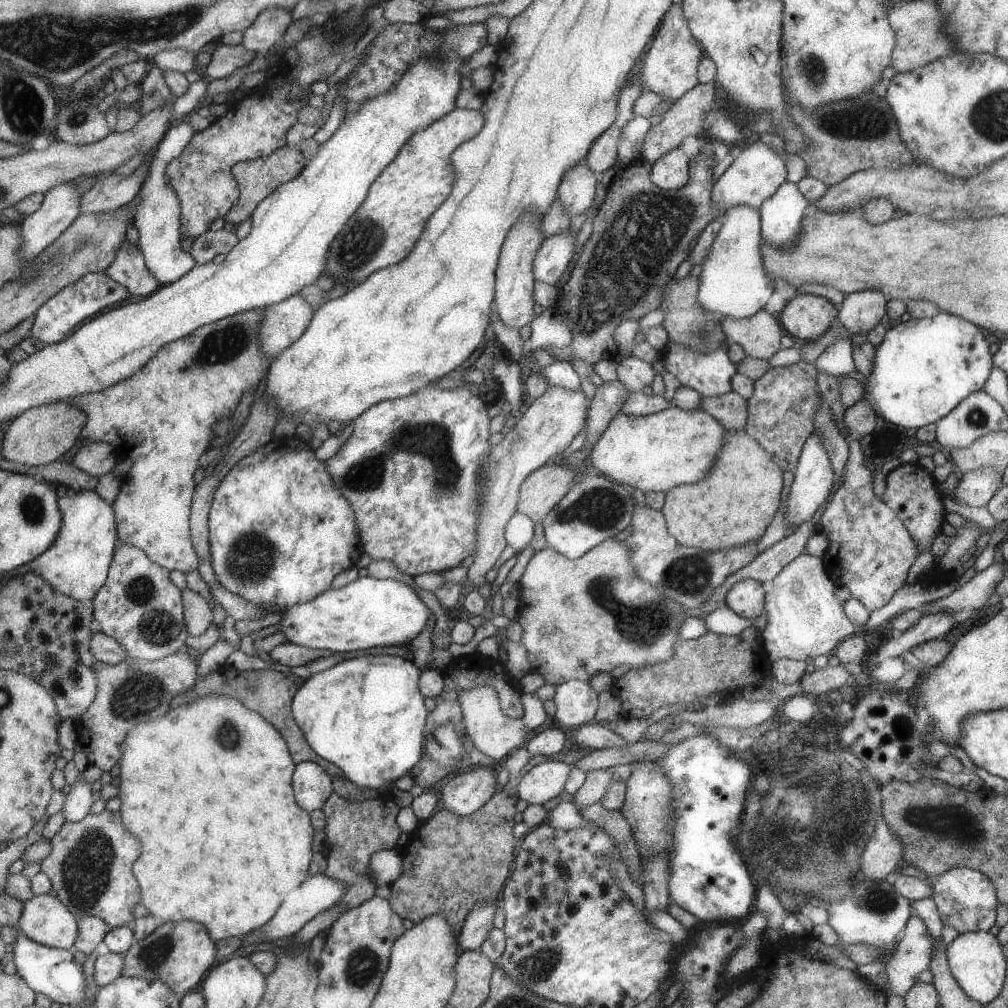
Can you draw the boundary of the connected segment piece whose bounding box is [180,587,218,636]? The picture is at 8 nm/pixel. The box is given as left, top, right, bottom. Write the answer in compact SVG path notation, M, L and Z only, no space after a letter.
M184 587L180 590L180 594L185 630L189 630L191 636L203 634L218 616L213 613L210 604L198 593Z

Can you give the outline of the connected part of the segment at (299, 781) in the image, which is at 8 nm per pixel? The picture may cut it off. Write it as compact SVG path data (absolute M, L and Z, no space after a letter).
M311 761L295 764L293 790L297 790L297 804L308 813L320 809L332 793L330 779L319 765Z

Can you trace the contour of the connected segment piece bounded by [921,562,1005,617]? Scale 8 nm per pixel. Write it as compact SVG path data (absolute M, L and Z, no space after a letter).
M992 562L984 570L975 573L963 586L957 587L948 596L935 599L929 604L927 612L921 612L921 617L925 614L935 614L935 612L951 612L958 615L963 609L977 610L981 606L987 605L988 596L994 592L994 586L1003 578L1003 565L1005 562Z

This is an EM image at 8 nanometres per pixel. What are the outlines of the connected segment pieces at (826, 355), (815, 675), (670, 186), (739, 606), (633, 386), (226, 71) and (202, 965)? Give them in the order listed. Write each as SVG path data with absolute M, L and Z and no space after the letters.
M837 340L837 342L829 344L812 365L816 367L817 371L835 376L835 378L849 376L849 372L855 369L852 350L849 340Z
M826 665L822 668L809 668L797 682L803 692L817 695L844 686L847 678L849 672L845 666Z
M680 146L669 150L669 153L651 164L652 182L665 190L677 190L685 186L689 176L689 159Z
M751 579L739 580L727 590L724 604L737 616L754 619L764 610L764 596L761 583Z
M632 355L621 360L616 372L616 380L621 382L629 393L641 391L644 386L650 386L653 380L653 367Z
M223 44L217 46L210 54L210 62L205 68L209 78L221 79L233 73L235 69L249 64L255 58L255 53L245 50L240 44Z
M183 920L161 923L151 934L134 942L123 954L121 976L159 980L180 998L183 992L199 984L203 974L209 970L215 948L208 930L201 923Z

